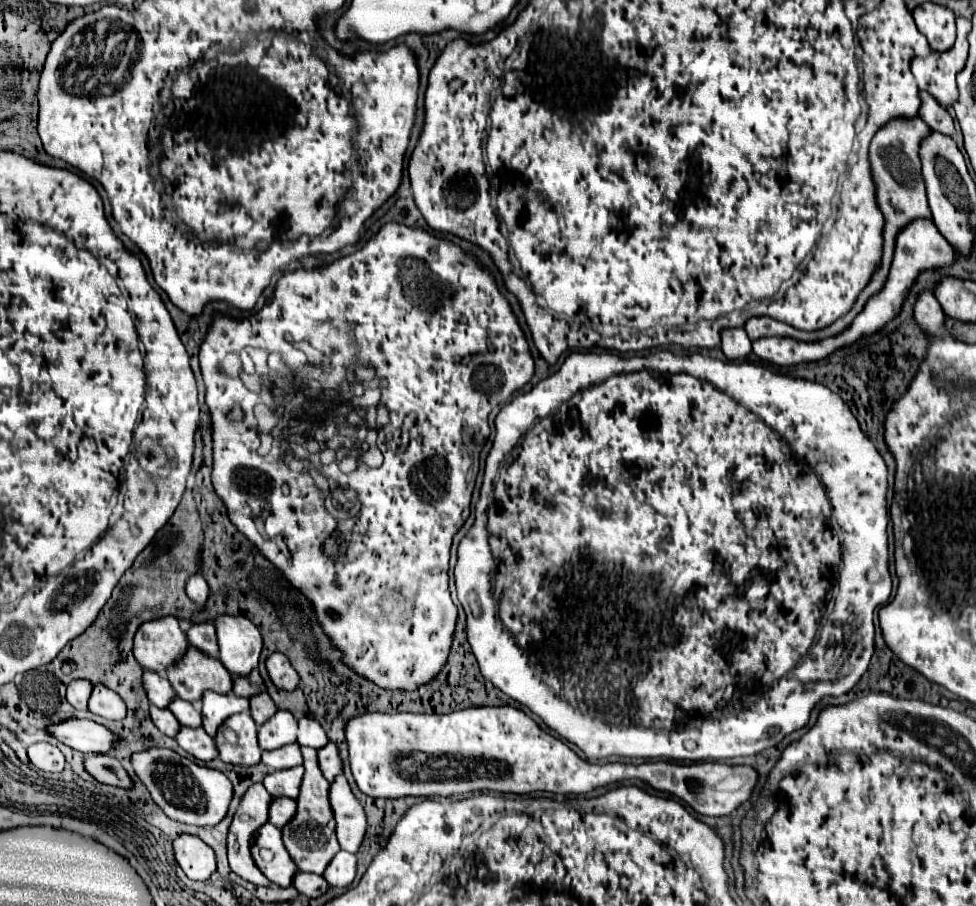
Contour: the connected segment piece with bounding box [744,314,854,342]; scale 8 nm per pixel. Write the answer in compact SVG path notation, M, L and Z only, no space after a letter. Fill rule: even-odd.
M846 314L844 318L840 318L840 322L834 322L832 326L828 326L824 330L816 330L814 334L796 330L792 326L788 328L786 324L776 322L776 320L770 320L770 318L752 318L752 320L746 322L744 328L746 328L750 340L760 340L760 338L768 338L768 336L780 336L780 338L794 338L794 340L800 340L800 342L818 342L818 340L824 340L824 338L830 338L834 334L844 332L846 326L852 320L854 318L850 314Z

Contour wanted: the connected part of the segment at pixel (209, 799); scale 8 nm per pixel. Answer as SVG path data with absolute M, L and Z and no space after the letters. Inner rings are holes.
M152 748L144 754L136 754L136 758L132 758L132 766L150 790L154 802L172 820L196 826L216 826L228 814L234 790L226 774L206 766L198 766L196 762L182 758L168 748Z

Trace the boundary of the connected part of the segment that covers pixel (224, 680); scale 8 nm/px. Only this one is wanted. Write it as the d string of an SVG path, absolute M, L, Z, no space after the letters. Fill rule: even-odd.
M190 646L188 658L184 658L184 662L176 666L176 670L168 670L168 680L172 682L178 698L198 702L202 700L206 690L230 694L234 678L220 660L208 658L206 654L200 654L200 650Z

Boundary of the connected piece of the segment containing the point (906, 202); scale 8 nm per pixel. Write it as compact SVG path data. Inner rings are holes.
M914 118L912 122L890 122L888 128L878 130L870 144L872 172L876 178L876 196L880 202L880 210L886 218L884 226L884 254L894 252L898 232L918 218L932 220L932 212L926 200L926 188L922 178L922 162L920 162L920 144L930 136L930 128Z

